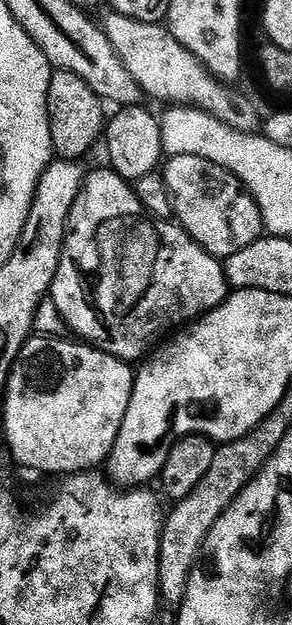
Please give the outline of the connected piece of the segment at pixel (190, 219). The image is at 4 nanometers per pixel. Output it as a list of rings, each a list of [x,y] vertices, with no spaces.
[[[173,155],[167,162],[162,170],[172,207],[176,210],[175,218],[189,237],[202,245],[202,249],[221,261],[227,261],[231,255],[246,249],[265,234],[260,206],[234,172],[202,155]]]

